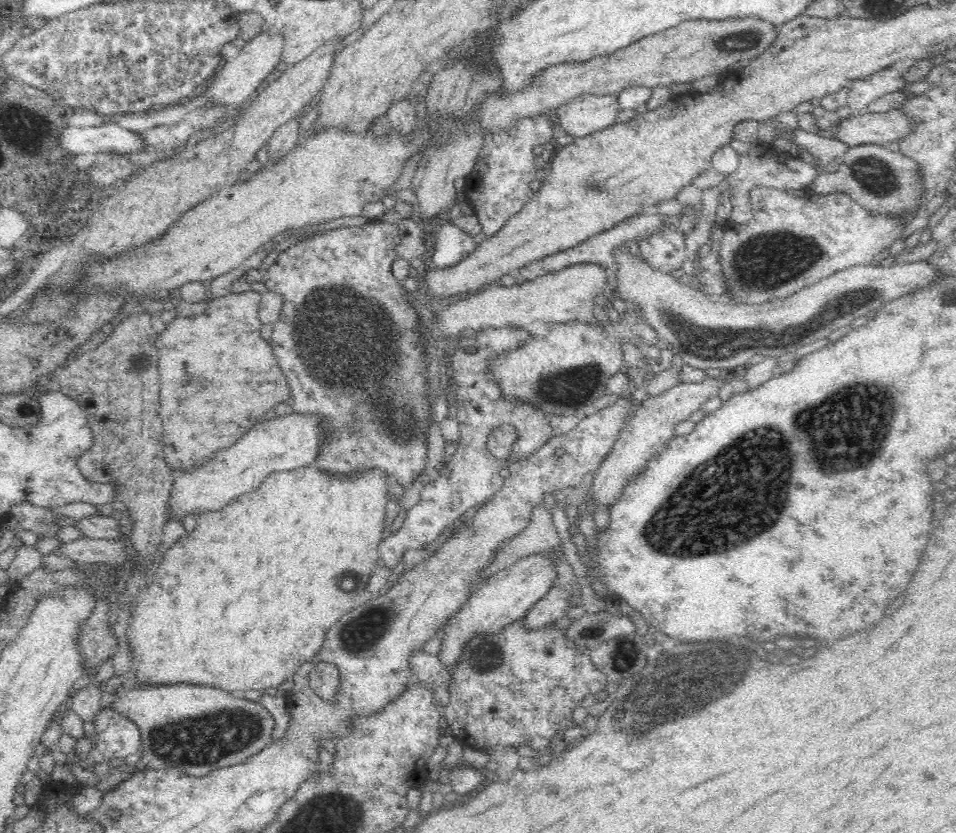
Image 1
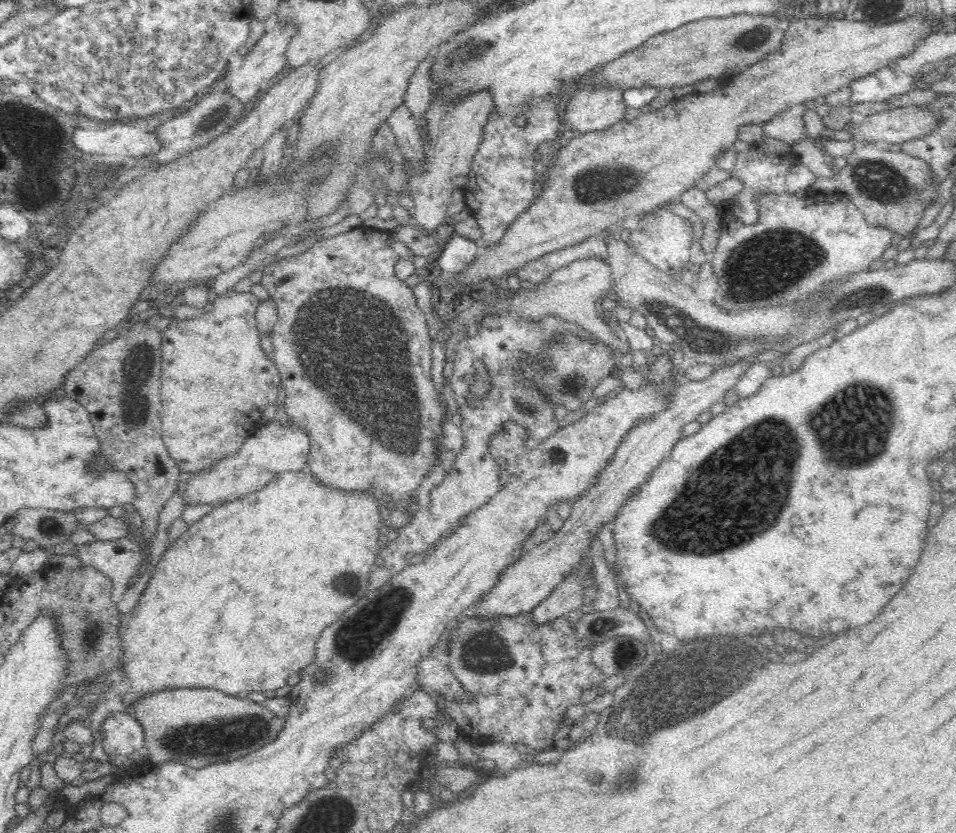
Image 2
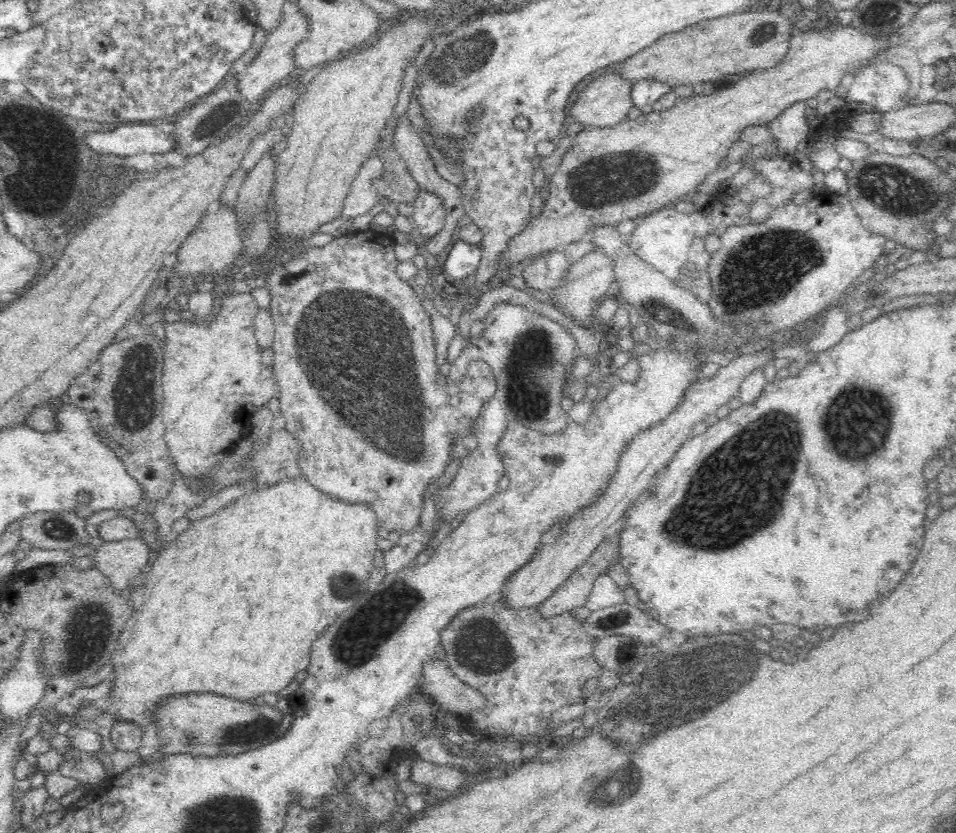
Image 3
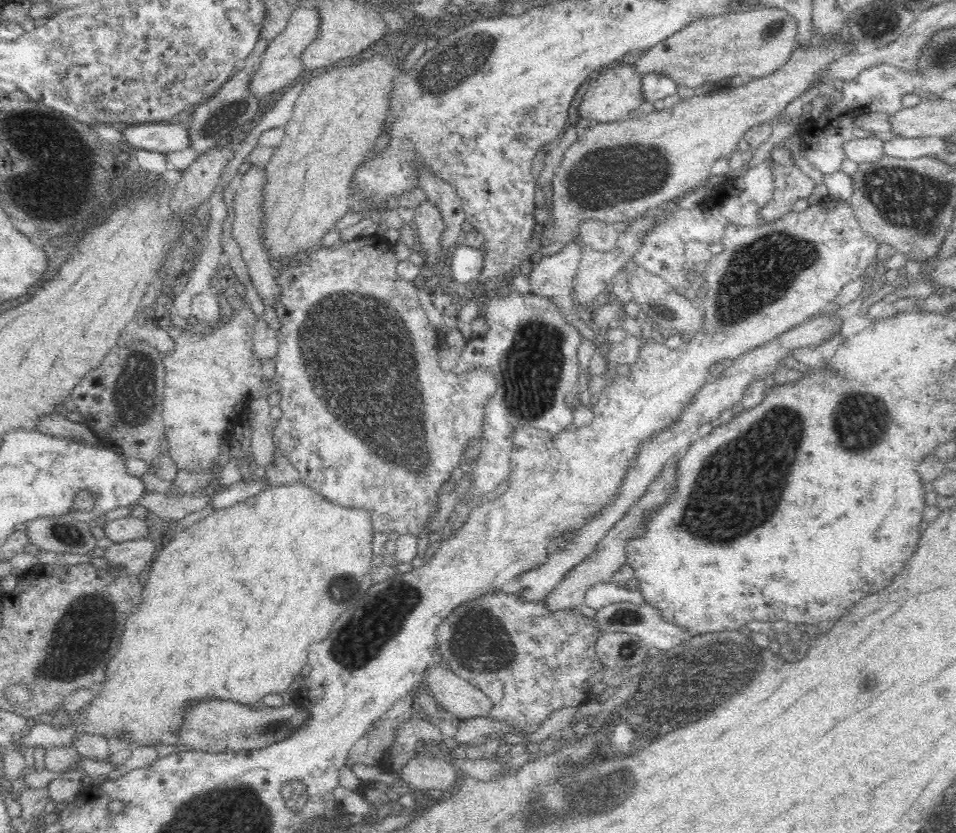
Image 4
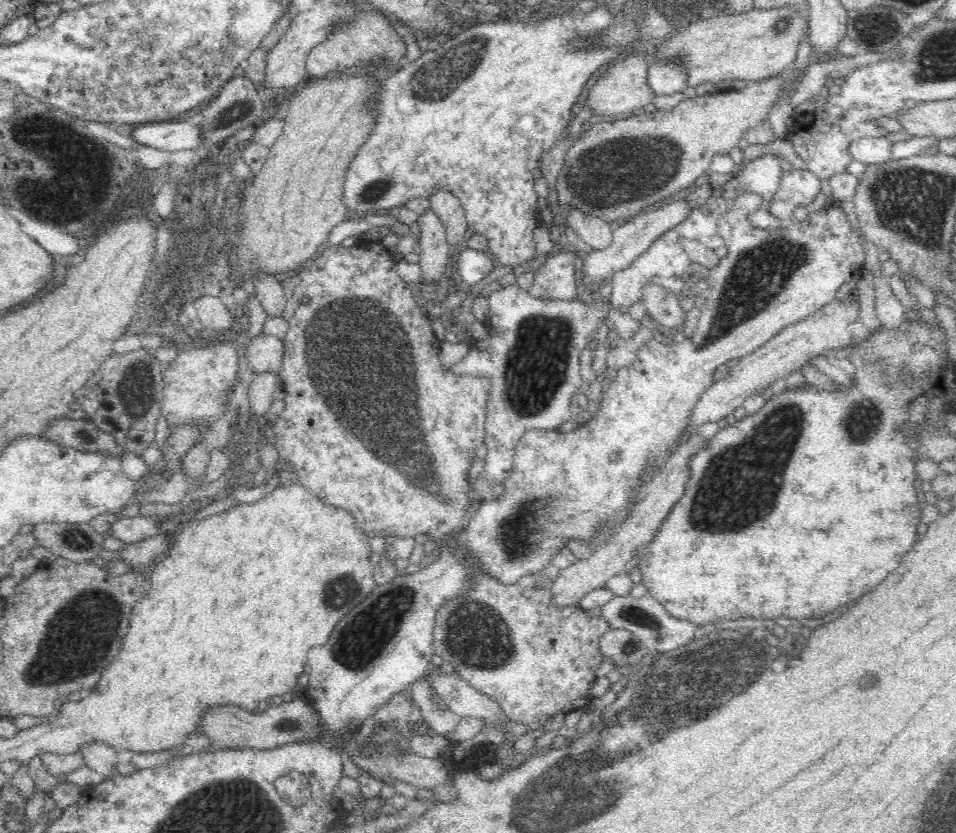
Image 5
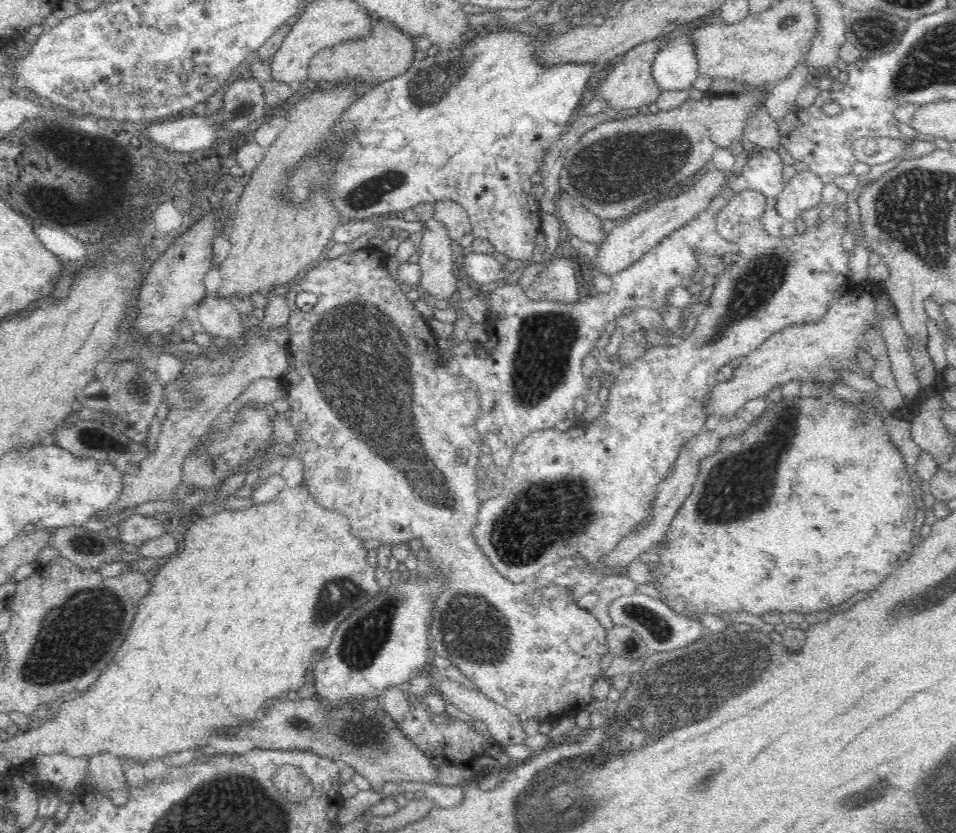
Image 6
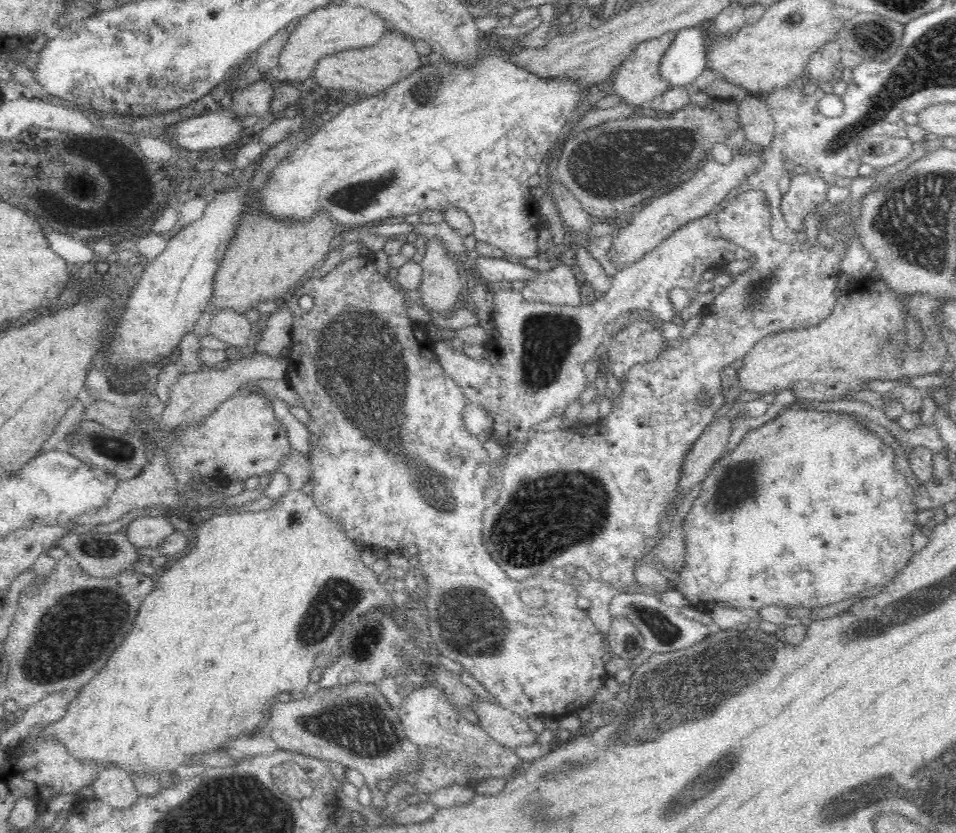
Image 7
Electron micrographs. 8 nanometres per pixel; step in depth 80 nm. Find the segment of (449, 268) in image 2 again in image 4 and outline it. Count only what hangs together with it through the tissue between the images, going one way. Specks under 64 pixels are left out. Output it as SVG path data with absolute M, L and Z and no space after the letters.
M458 245L452 254L452 263L449 265L452 276L460 286L471 287L476 283L484 266L484 255L480 249Z

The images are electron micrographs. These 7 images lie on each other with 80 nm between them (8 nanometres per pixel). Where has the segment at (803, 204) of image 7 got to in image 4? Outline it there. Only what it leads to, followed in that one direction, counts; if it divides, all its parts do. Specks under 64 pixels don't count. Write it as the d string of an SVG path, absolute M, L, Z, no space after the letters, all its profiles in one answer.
M771 164L774 178L774 195L759 210L764 220L773 221L792 211L792 206L799 198L808 198L816 184L800 167L795 164Z

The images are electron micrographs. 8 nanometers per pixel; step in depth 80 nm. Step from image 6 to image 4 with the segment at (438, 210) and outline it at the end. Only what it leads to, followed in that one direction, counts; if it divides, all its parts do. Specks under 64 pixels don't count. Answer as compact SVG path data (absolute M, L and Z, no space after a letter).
M424 165L419 168L417 178L419 178L419 188L442 213L446 227L440 237L439 245L448 249L459 240L462 232L460 226L466 220L461 198L448 182L436 177Z

